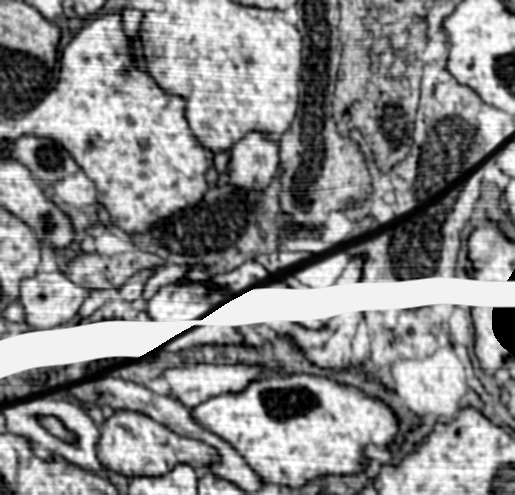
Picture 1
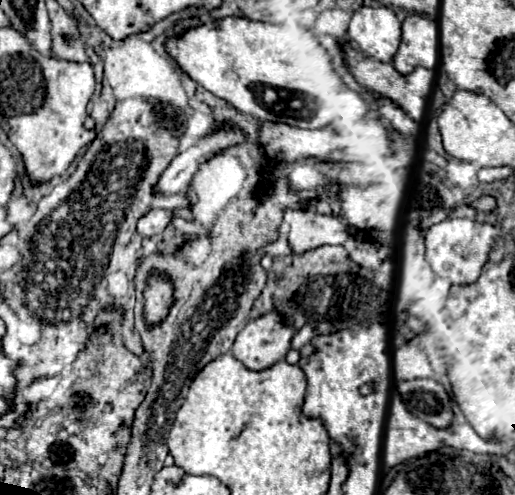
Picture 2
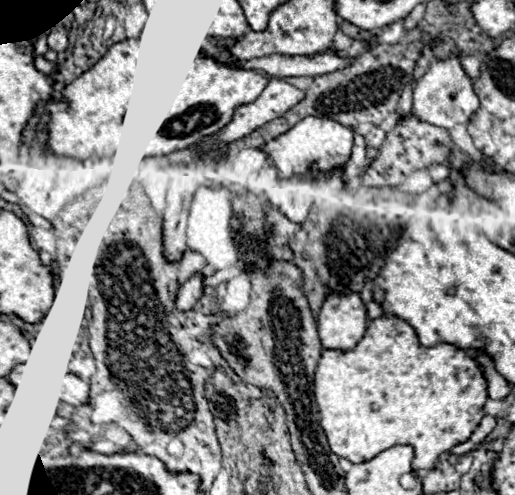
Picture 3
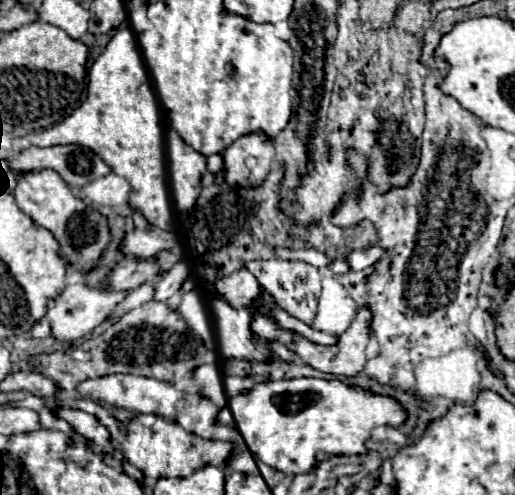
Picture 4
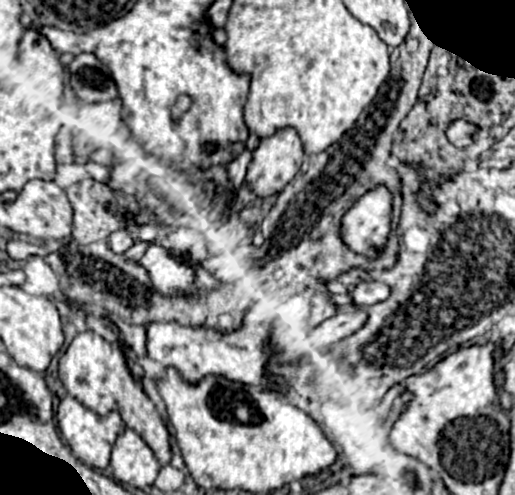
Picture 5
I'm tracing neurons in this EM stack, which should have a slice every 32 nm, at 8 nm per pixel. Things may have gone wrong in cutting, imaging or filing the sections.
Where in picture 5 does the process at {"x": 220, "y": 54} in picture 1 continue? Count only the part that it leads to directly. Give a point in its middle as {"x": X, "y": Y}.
{"x": 317, "y": 62}

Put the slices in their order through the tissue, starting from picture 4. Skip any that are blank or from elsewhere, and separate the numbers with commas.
4, 1, 3, 2, 5

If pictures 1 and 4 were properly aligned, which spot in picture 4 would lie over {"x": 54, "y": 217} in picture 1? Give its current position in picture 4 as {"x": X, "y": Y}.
{"x": 84, "y": 221}

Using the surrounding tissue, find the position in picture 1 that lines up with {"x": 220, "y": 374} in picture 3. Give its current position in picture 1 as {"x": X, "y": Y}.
{"x": 386, "y": 157}

